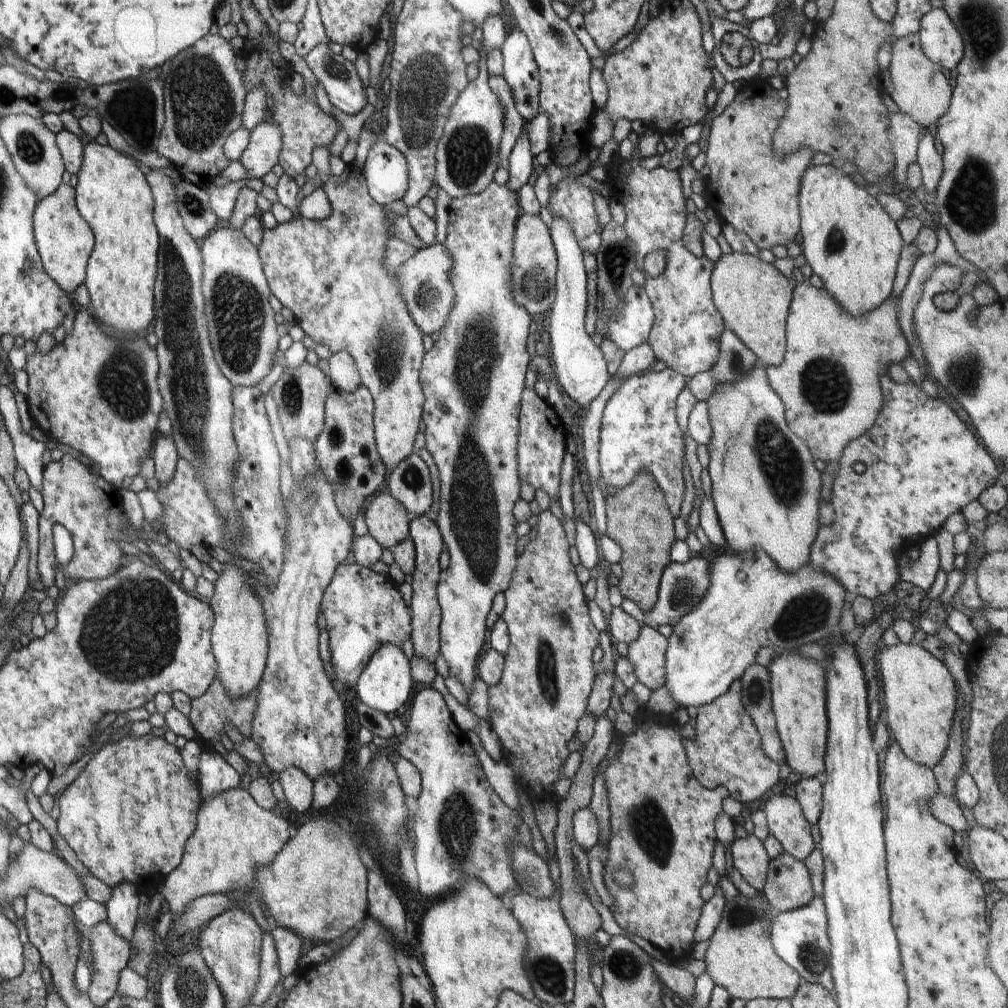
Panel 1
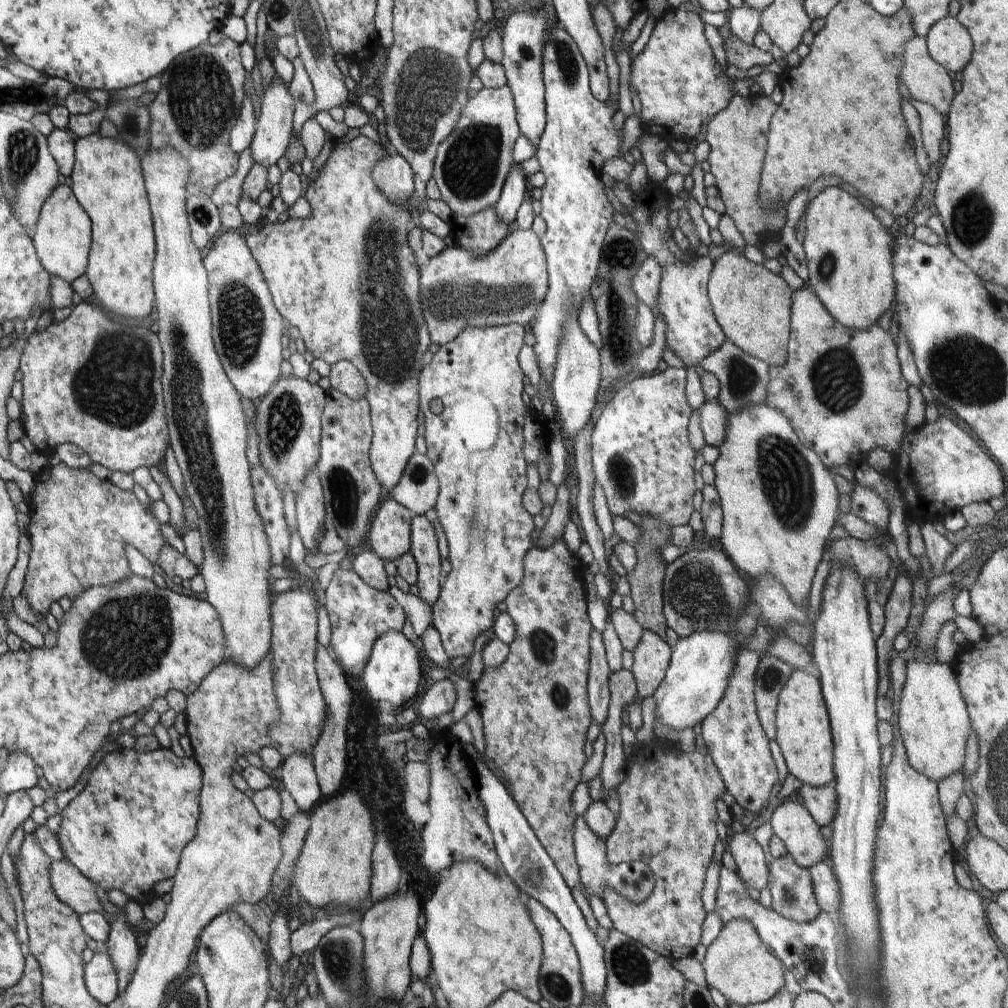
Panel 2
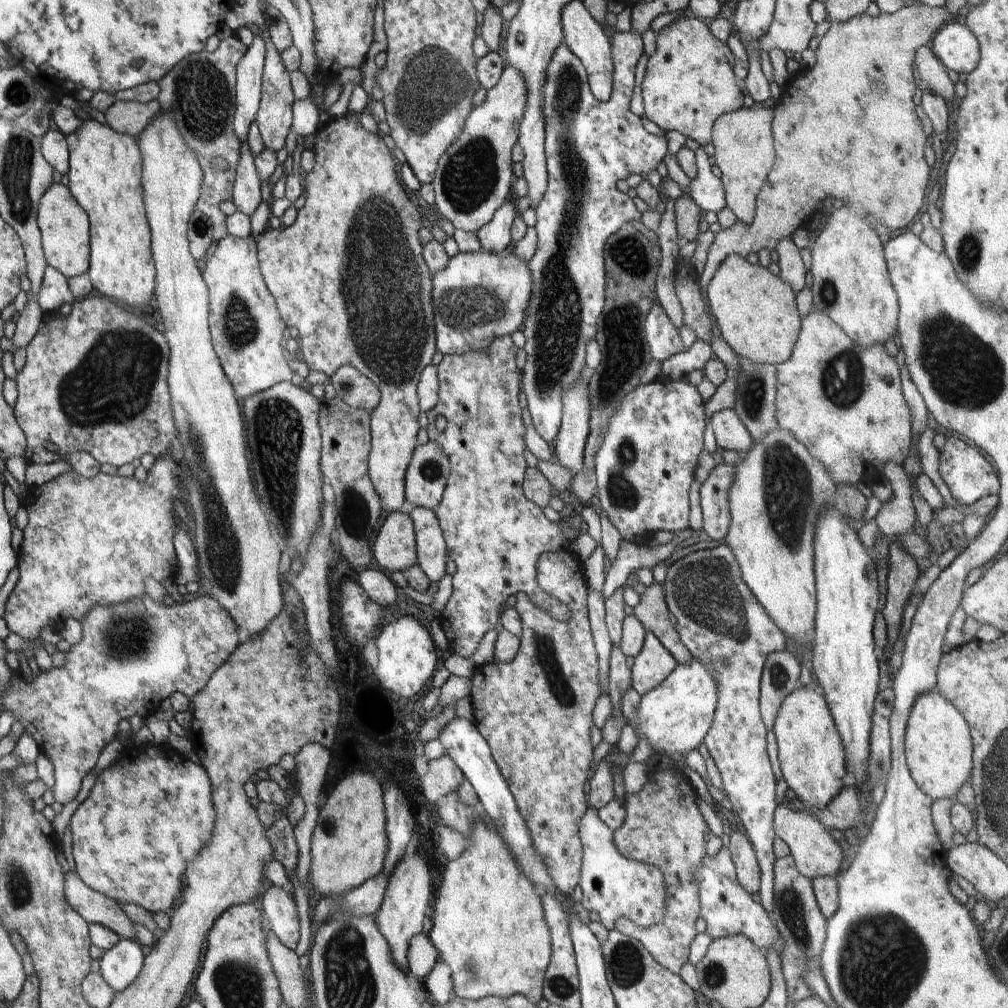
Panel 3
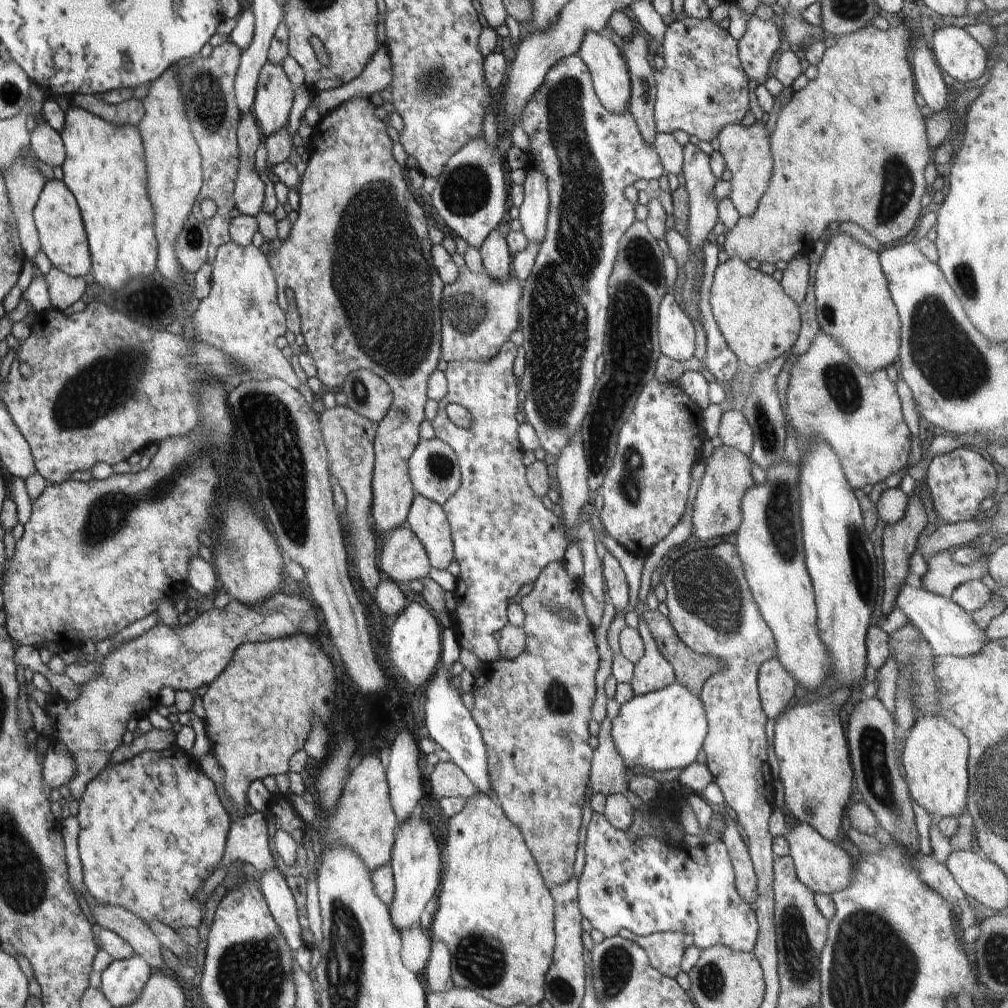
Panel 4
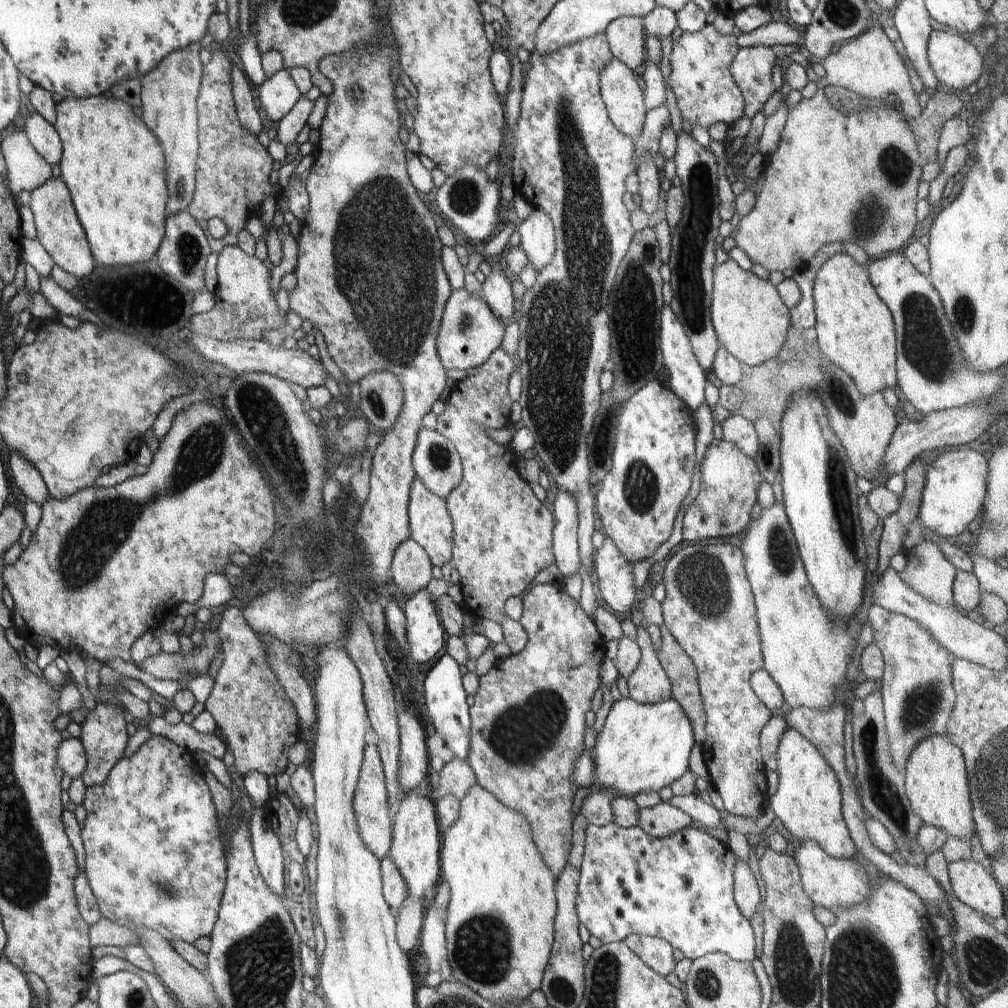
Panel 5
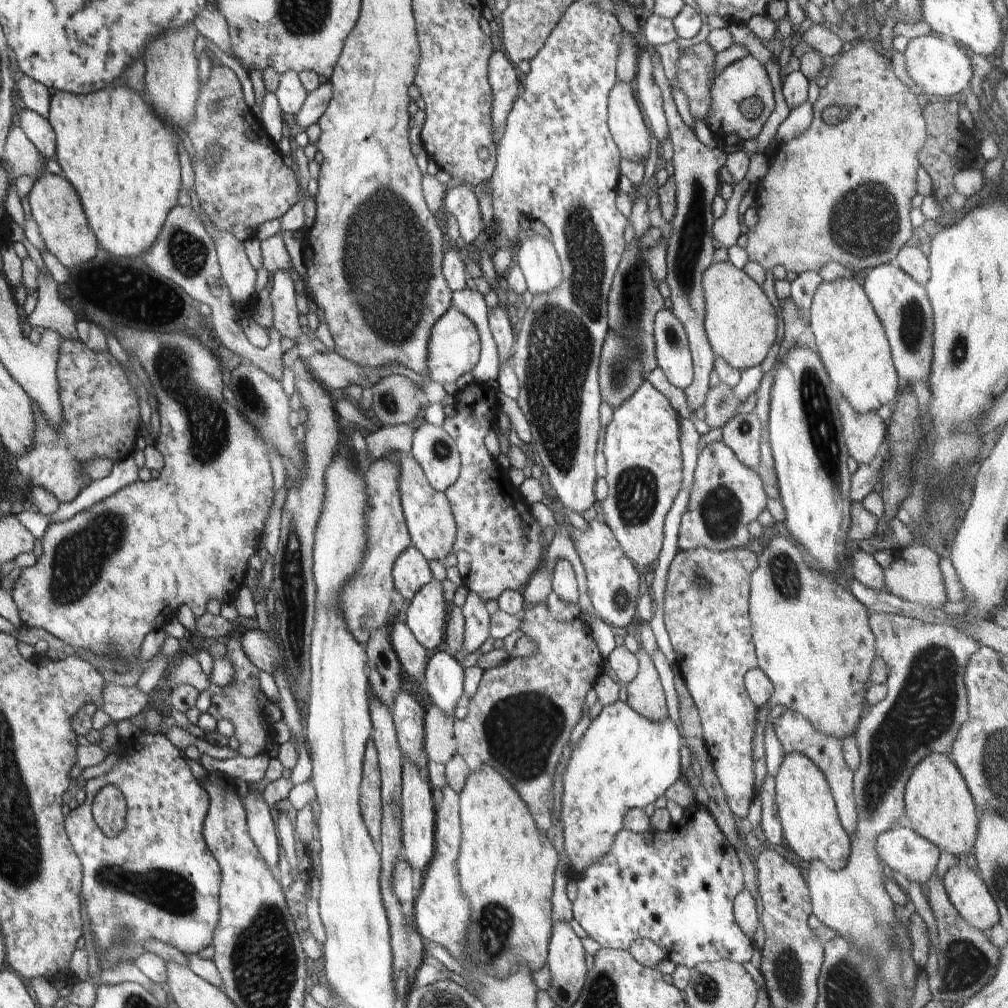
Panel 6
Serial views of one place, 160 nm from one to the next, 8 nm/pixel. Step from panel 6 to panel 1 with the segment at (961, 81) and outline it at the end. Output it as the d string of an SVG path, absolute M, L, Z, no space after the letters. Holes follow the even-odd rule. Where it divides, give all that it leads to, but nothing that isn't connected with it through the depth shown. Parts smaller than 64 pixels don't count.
M932 8L920 18L919 40L924 55L941 68L956 69L964 57L962 36L944 9Z

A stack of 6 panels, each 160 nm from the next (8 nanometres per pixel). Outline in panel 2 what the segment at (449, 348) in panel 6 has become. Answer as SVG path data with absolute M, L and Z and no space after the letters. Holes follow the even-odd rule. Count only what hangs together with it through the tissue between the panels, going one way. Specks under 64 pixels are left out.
M512 228L508 236L486 256L474 256L472 252L460 247L445 247L426 264L418 263L420 274L420 308L428 328L431 343L444 346L454 340L466 328L486 328L517 323L529 326L542 306L548 292L548 260L542 248L540 237L534 230Z

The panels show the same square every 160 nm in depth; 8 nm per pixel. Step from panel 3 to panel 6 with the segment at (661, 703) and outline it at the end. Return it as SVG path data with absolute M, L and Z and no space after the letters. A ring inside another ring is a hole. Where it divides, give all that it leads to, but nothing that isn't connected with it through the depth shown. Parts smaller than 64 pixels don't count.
M624 701L603 706L600 713L591 719L583 737L575 744L562 776L560 820L564 852L569 860L566 871L570 880L577 881L588 865L593 865L609 853L616 835L625 828L624 817L629 810L646 808L665 794L674 782L684 777L679 753L684 744L683 735L670 717L659 722L648 720Z

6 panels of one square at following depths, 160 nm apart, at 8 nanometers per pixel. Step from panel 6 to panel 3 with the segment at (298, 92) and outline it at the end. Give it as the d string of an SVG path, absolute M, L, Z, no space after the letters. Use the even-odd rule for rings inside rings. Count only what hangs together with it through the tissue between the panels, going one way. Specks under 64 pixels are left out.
M267 28L262 30L265 40L265 65L261 84L261 101L256 113L256 124L263 138L265 148L278 152L284 145L293 125L293 102L295 101L290 83L290 73L282 64L280 53L274 48Z

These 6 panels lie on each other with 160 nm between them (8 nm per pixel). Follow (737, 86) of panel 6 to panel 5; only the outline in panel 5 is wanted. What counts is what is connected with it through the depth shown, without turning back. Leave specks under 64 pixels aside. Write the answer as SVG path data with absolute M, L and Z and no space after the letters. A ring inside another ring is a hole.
M750 47L736 53L729 71L741 90L746 103L744 114L751 120L775 91L771 72L777 62L777 56L771 47Z

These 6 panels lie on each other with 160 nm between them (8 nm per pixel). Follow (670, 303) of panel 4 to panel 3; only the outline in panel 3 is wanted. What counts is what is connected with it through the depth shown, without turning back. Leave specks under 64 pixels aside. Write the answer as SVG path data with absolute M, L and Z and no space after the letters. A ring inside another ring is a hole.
M654 303L647 314L645 337L650 354L656 360L665 361L686 350L678 328L672 325L672 321L668 319L666 311L659 303Z

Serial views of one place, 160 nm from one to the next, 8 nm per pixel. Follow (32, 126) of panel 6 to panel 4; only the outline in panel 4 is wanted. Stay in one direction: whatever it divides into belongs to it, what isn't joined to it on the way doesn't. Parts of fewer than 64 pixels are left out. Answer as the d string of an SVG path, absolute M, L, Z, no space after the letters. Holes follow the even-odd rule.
M43 120L29 133L29 148L34 156L51 167L61 166L65 161L65 146L60 133Z

